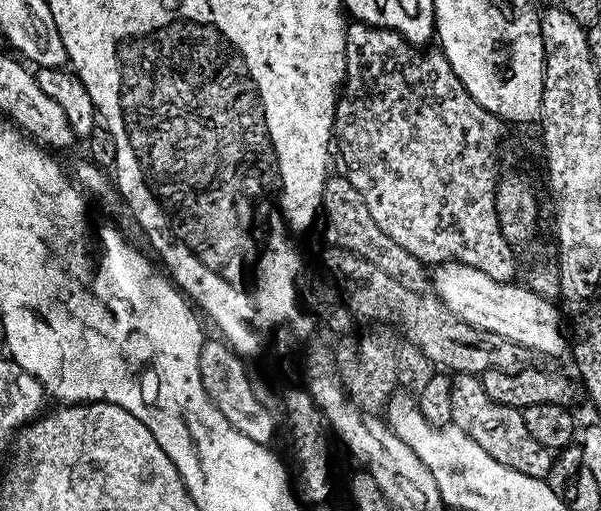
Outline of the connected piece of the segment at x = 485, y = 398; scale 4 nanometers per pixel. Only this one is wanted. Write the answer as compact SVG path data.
M457 374L452 381L452 396L452 423L461 427L471 439L478 441L478 445L482 445L482 449L486 449L486 453L490 453L494 461L506 465L506 469L526 473L526 477L547 480L554 452L538 445L538 441L530 437L530 432L526 430L523 410L494 401L490 393L486 393L483 382L474 375Z

